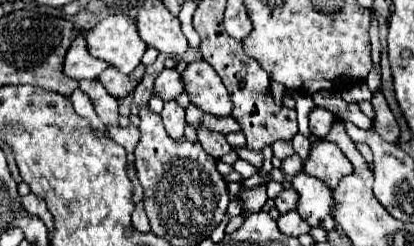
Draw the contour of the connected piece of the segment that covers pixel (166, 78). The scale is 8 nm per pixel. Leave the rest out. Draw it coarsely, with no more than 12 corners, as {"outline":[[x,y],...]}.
{"outline":[[163,70],[153,94],[163,102],[181,94],[181,74]]}

